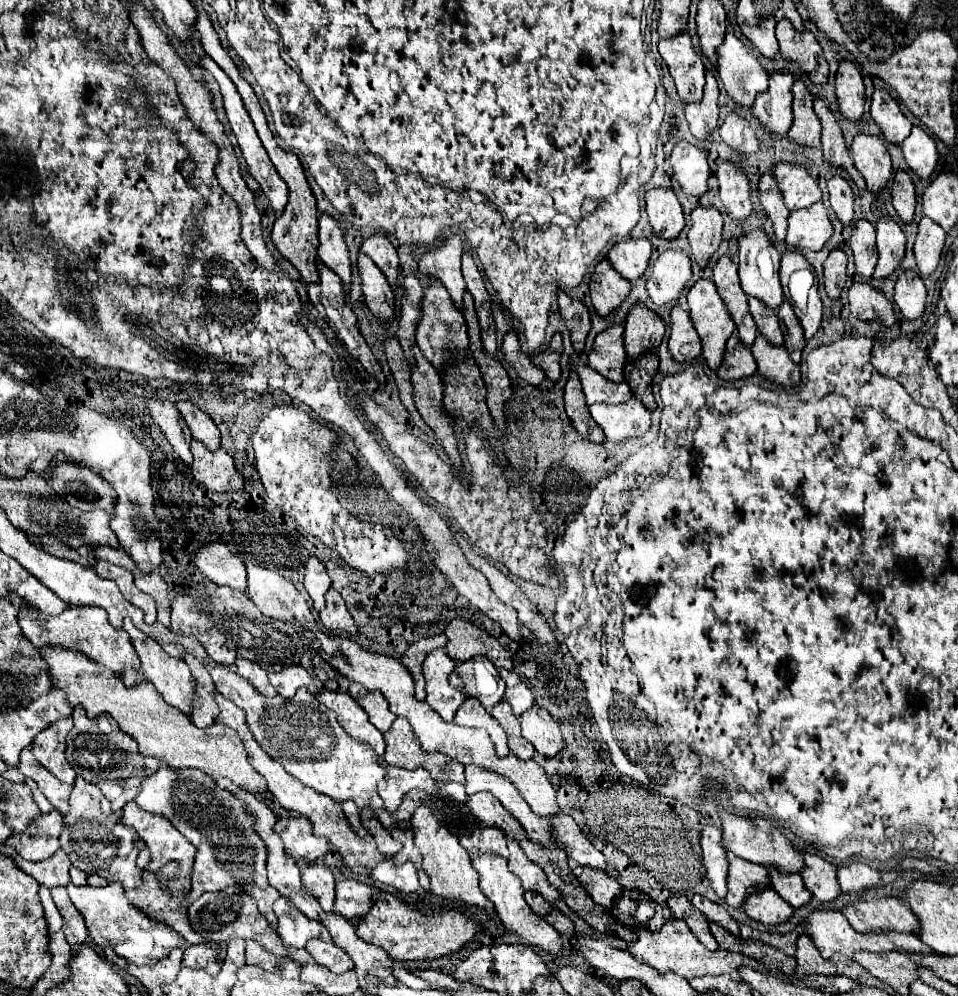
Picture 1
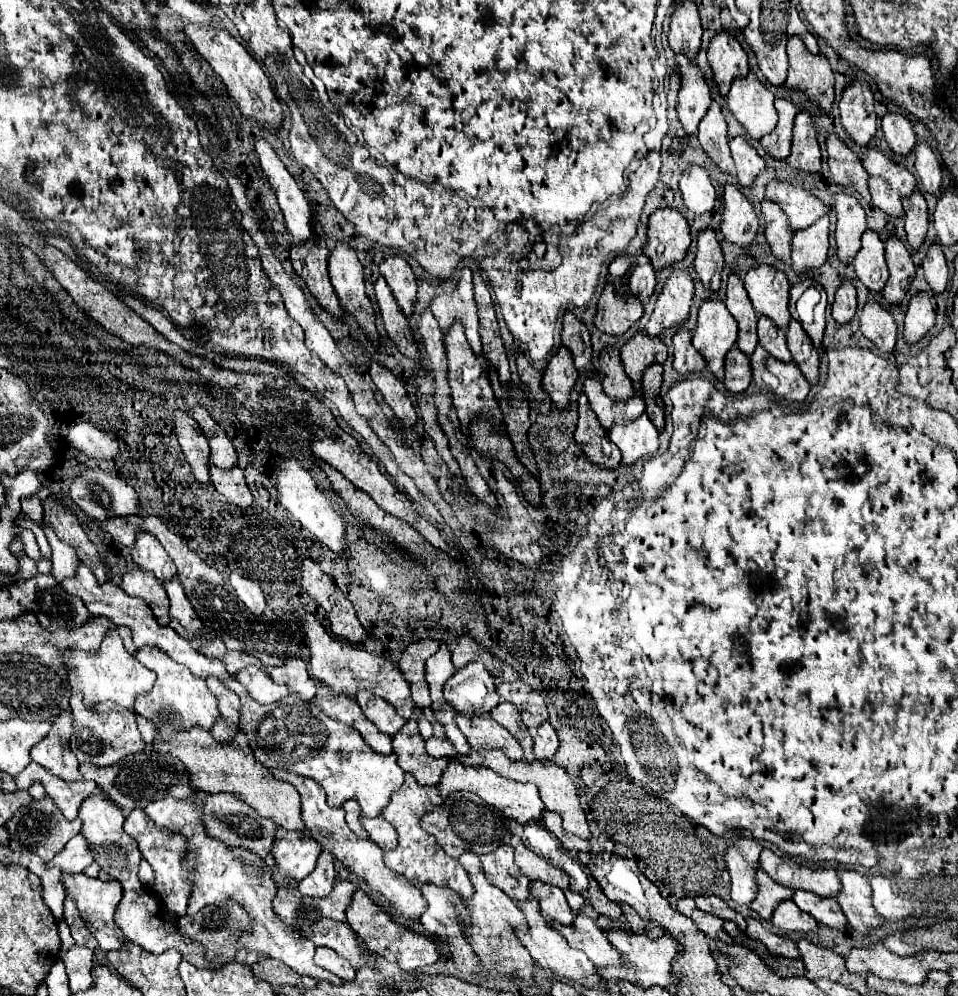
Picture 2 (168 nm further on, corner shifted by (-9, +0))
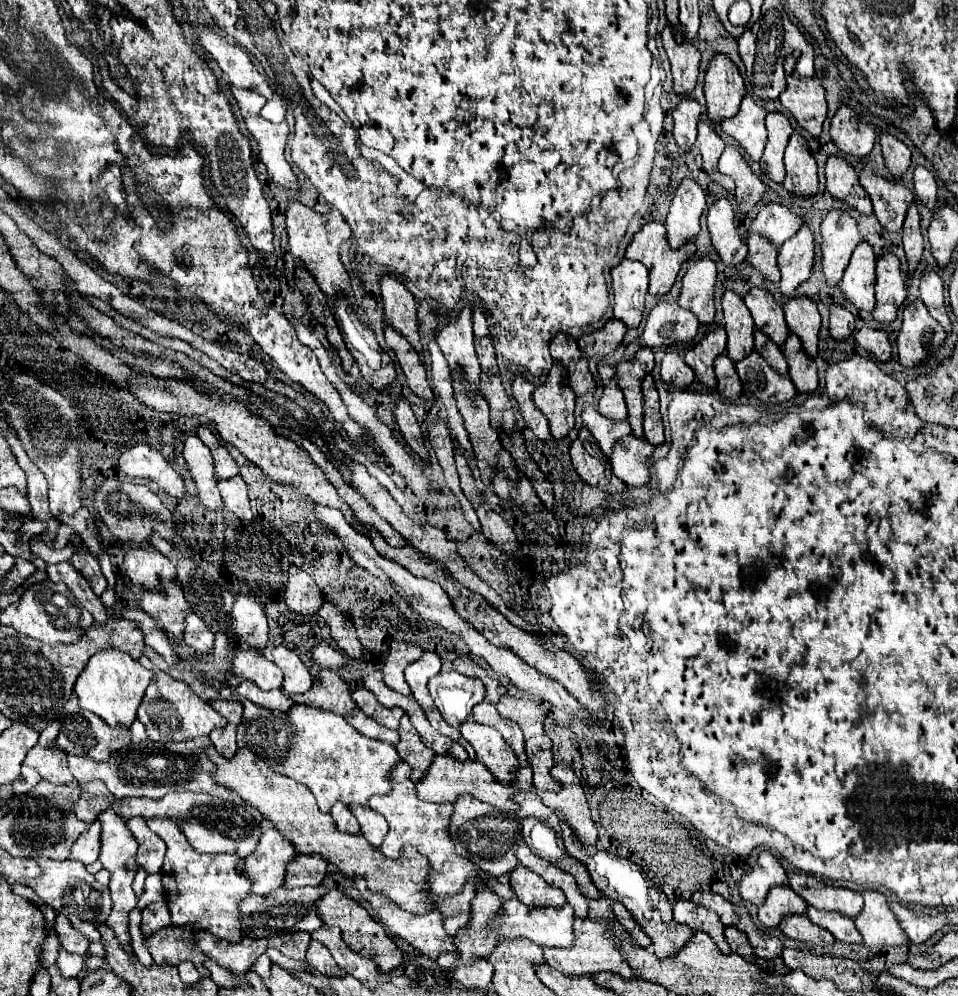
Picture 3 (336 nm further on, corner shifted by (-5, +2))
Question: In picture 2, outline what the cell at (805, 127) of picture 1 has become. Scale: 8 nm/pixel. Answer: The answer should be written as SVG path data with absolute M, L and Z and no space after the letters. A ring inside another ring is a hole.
M800 111L794 121L792 153L786 159L794 169L816 173L820 169L820 145L816 139L816 129L812 125L812 115Z

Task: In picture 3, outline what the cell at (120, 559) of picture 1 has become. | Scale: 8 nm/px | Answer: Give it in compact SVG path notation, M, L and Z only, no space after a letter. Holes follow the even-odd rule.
M188 613L184 643L188 647L192 647L196 653L212 653L214 651L214 633L198 615Z

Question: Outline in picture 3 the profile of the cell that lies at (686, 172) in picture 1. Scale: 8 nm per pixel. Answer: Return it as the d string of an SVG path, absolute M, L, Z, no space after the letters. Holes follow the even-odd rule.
M684 179L682 185L676 189L674 201L666 215L666 237L672 249L684 247L690 239L696 239L700 233L700 215L706 207L706 195L702 187L692 181Z

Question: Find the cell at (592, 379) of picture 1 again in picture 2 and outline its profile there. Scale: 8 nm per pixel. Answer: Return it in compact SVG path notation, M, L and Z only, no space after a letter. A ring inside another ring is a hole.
M588 377L584 381L584 393L588 395L590 407L598 415L598 421L606 429L612 423L628 423L644 413L644 399L640 393L634 393L634 397L628 401L608 399L608 395L604 395L604 389L600 387L598 379Z

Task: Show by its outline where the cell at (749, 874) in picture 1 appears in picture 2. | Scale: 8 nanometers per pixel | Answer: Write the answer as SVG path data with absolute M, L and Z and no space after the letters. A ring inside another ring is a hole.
M756 869L756 883L758 883L758 893L756 893L756 899L748 905L752 911L756 911L762 919L770 919L774 907L784 901L784 899L790 899L792 897L792 889L772 881L762 869Z

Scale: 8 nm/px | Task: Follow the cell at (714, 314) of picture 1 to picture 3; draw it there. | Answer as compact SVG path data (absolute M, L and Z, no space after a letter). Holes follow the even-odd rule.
M716 329L708 333L700 343L696 343L692 349L688 349L684 355L684 361L696 373L696 379L710 389L716 387L714 359L720 353L724 353L724 349L726 349L726 333L724 329Z

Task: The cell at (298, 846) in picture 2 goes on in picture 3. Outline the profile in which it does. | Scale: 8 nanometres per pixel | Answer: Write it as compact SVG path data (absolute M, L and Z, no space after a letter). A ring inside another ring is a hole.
M266 829L258 841L258 847L248 855L238 869L252 881L252 893L268 895L282 887L286 877L286 865L296 857L290 841L280 837L278 829Z

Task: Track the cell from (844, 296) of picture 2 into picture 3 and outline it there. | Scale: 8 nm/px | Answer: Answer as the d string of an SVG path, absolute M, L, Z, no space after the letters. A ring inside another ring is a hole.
M832 305L830 307L830 337L836 341L844 341L852 333L854 333L854 315L840 305Z

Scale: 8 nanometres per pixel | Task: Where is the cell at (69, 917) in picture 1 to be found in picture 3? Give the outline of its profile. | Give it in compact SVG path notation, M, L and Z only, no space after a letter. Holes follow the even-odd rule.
M60 913L56 915L56 921L54 921L54 929L56 929L56 935L60 939L60 945L68 951L68 953L78 953L82 957L86 957L88 953L88 939L70 925L70 921Z

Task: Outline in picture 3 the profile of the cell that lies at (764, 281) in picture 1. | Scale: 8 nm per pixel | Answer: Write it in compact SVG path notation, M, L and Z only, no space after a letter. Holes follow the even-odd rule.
M752 289L744 297L744 303L754 319L754 327L764 335L768 335L776 345L784 345L788 337L788 327L786 327L784 311L774 301L774 297L762 289Z

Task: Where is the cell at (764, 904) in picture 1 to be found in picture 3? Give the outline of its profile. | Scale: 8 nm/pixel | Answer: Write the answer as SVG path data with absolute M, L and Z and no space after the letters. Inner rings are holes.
M796 915L796 917L786 917L780 923L780 931L792 939L798 941L806 941L806 943L814 943L814 945L832 945L834 937L832 933L828 933L826 929L814 925L806 915Z

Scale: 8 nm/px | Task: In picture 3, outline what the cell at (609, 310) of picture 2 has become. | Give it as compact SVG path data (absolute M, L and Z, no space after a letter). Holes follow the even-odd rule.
M610 319L600 331L584 335L578 339L578 347L582 349L584 357L606 357L610 355L620 343L626 333L626 325L622 321Z

